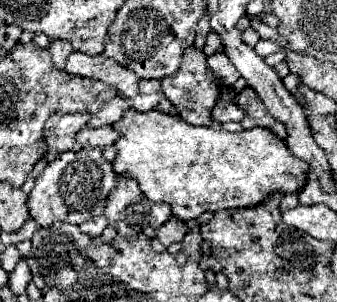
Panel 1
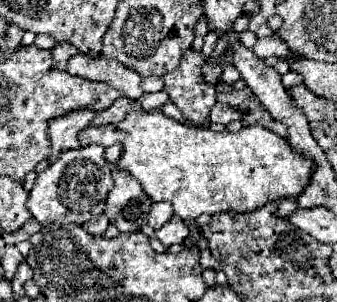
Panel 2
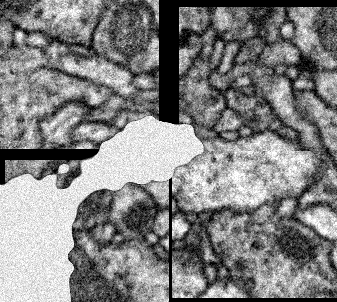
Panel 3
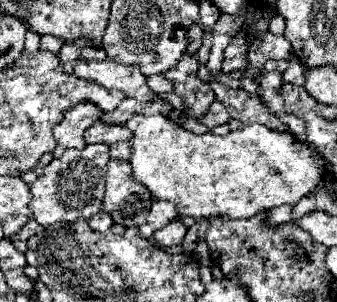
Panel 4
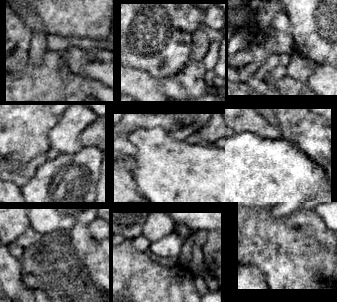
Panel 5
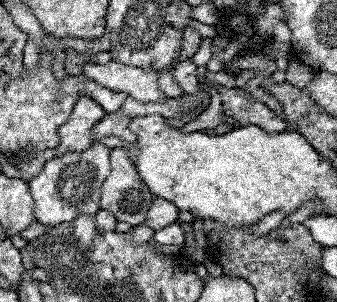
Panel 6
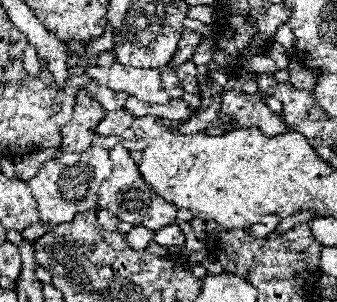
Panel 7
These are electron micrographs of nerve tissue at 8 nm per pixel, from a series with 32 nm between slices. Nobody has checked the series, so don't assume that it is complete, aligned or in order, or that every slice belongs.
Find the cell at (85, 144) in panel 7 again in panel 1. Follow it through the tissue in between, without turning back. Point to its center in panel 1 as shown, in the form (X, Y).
(60, 131)

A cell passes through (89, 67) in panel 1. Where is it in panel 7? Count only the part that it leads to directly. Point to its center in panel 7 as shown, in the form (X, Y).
(145, 85)

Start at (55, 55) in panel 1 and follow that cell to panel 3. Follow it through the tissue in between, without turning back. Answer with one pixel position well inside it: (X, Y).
(56, 49)

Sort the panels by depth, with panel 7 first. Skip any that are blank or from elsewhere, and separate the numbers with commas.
7, 6, 5, 4, 3, 2, 1

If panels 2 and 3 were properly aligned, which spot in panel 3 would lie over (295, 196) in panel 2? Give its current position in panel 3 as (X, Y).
(298, 191)

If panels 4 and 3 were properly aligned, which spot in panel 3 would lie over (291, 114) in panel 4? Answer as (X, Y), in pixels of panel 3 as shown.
(301, 120)

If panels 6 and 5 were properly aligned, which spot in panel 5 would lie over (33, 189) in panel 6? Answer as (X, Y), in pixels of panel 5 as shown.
(25, 192)

